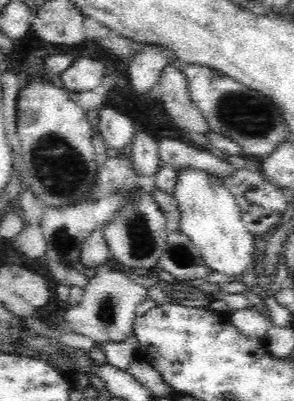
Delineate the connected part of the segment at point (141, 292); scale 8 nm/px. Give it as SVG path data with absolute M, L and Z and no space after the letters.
M106 263L96 266L96 275L85 286L81 303L62 306L59 313L62 325L69 331L92 338L96 345L108 340L126 340L133 330L136 306L148 299L148 289L134 282L128 275L129 271L115 270Z

